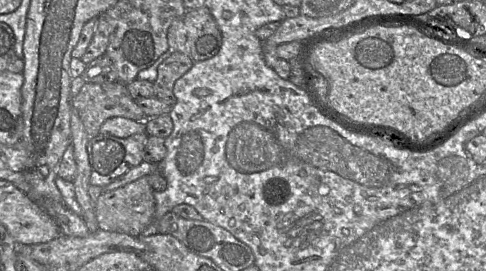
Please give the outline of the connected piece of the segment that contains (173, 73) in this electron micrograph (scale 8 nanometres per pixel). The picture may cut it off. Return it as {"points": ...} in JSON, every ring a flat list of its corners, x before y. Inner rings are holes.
{"points":[[174,51,158,67,158,75,153,82,155,96,165,103,174,106,176,97,173,92,175,82,193,66,189,55]]}

